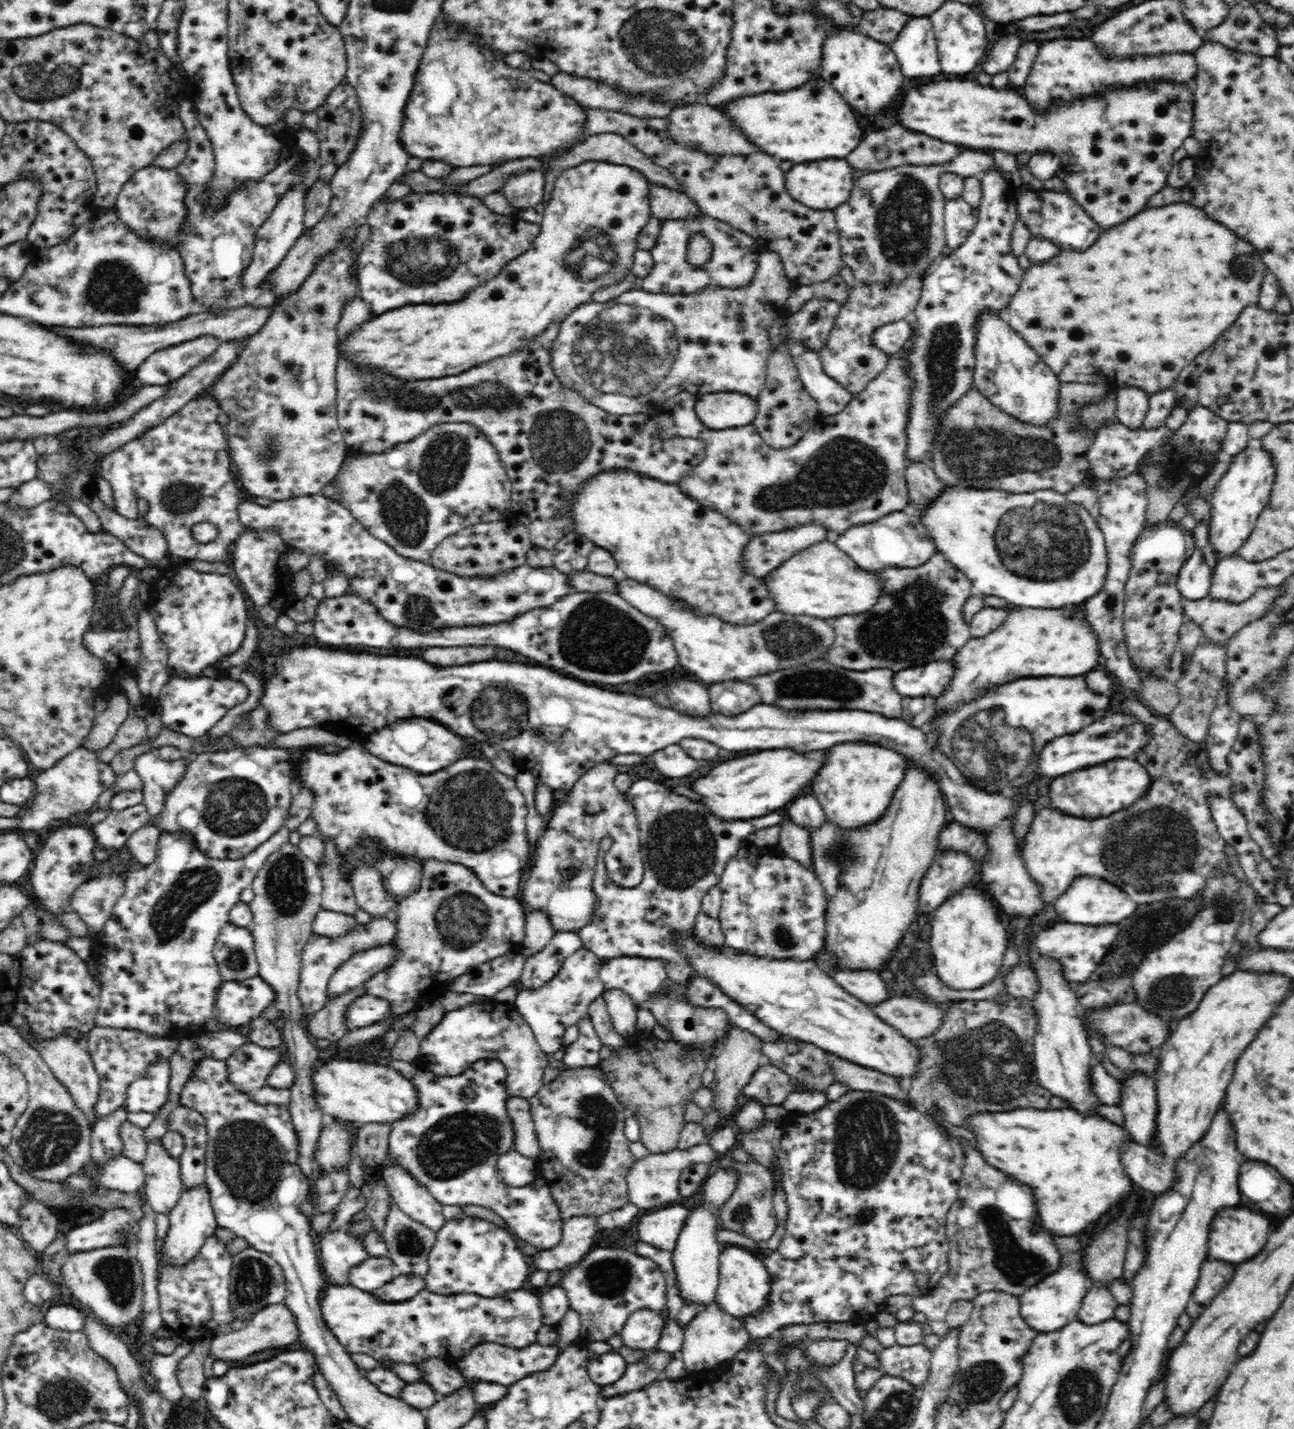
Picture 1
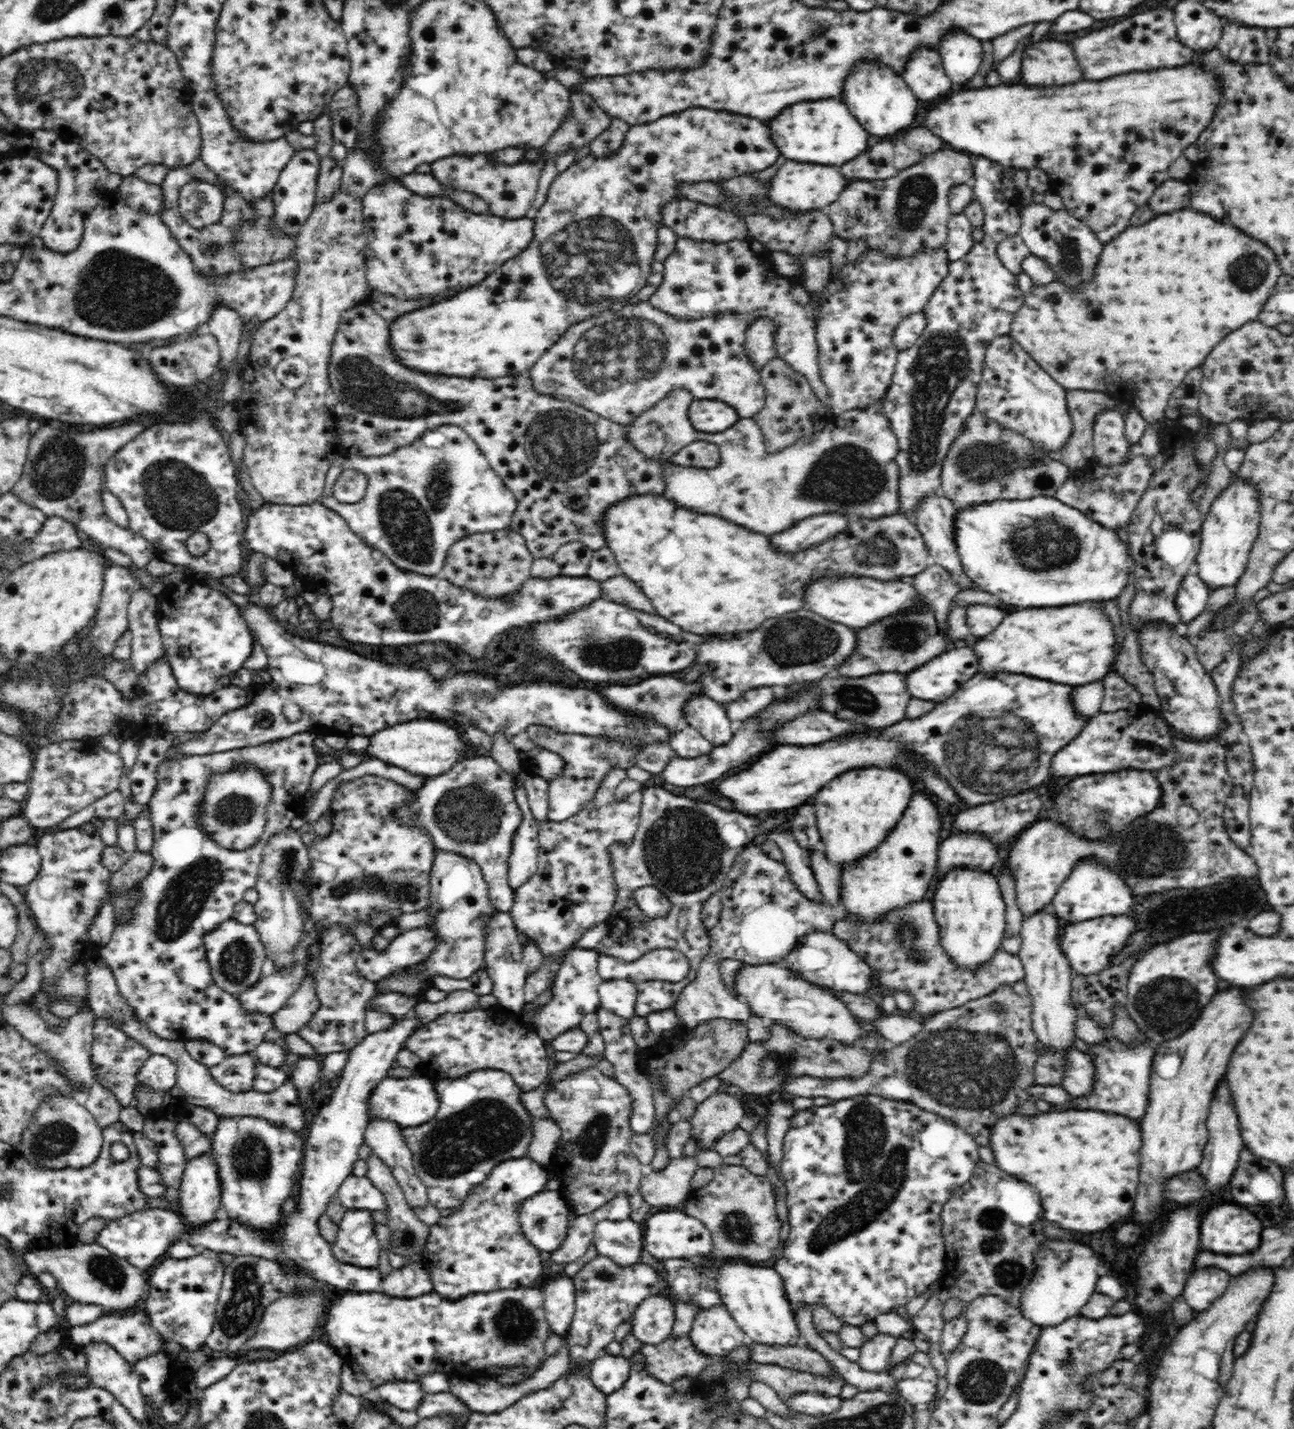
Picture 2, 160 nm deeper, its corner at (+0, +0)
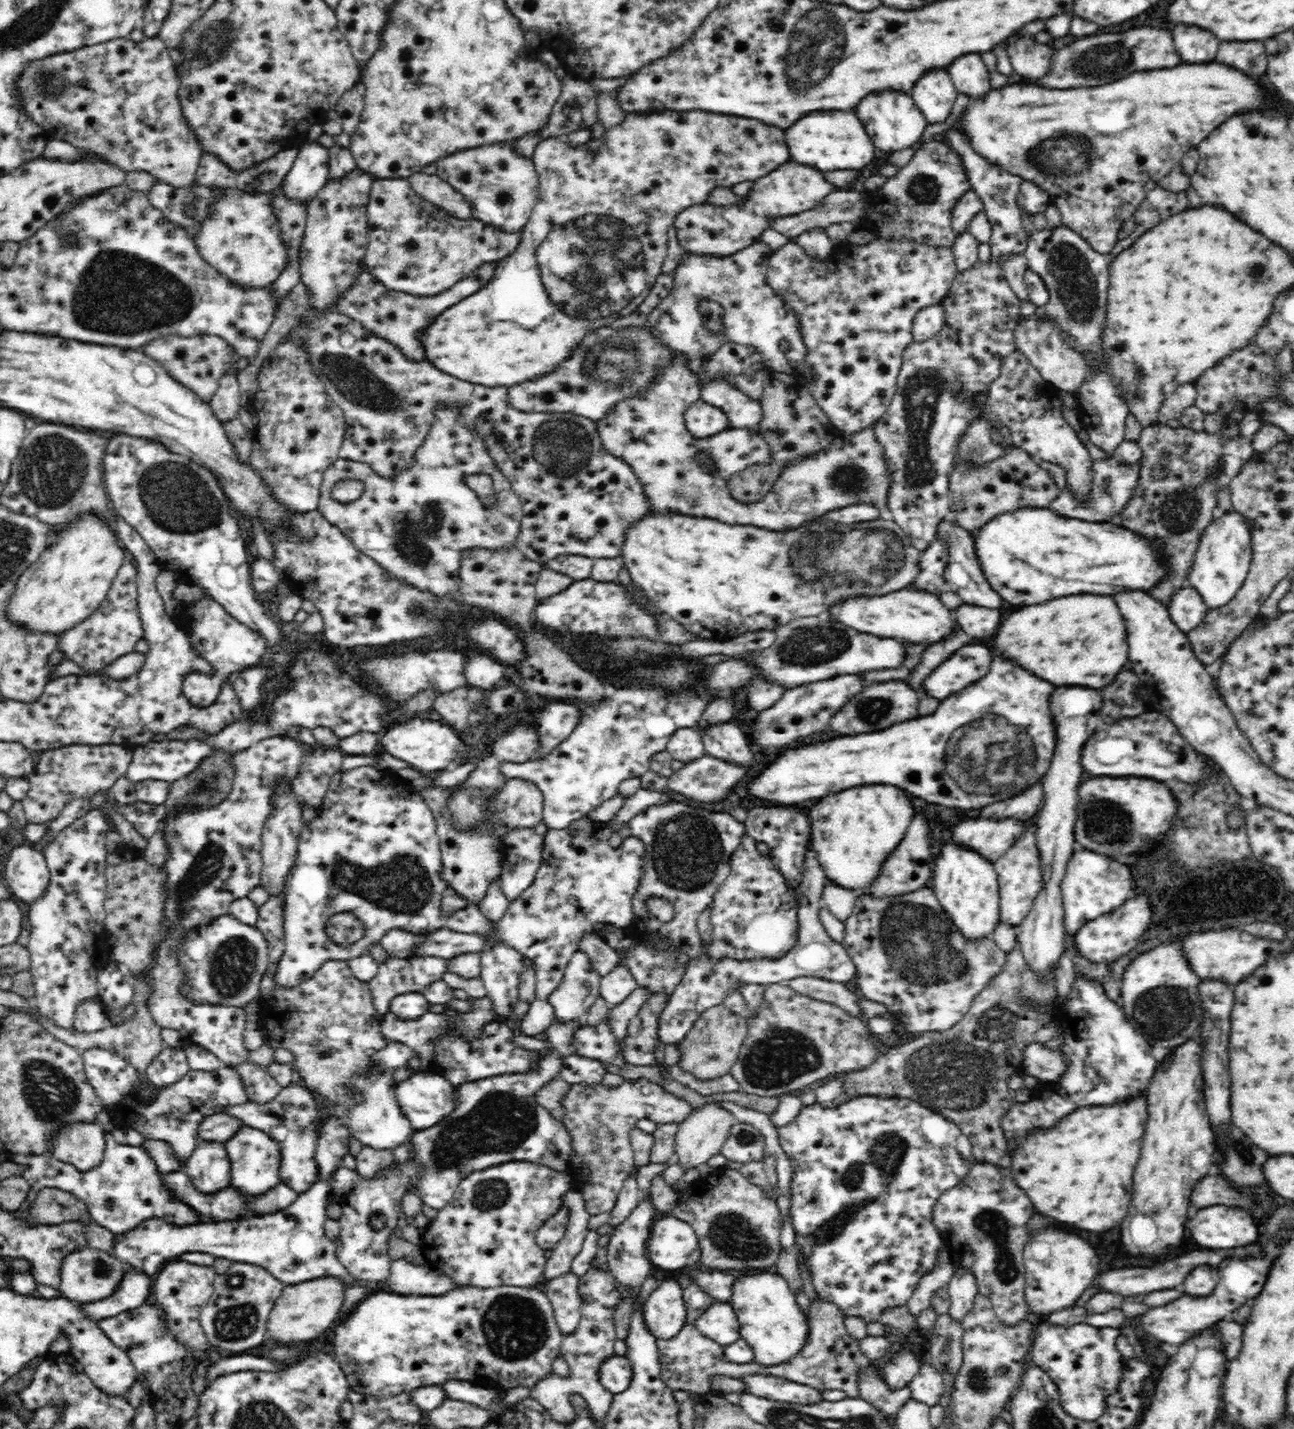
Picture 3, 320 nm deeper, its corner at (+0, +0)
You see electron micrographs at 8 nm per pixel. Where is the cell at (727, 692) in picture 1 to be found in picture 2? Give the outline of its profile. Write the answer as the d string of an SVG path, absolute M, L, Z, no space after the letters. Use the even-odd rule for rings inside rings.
M756 687L747 690L738 700L728 703L725 711L730 720L745 721L770 706L775 698L773 687Z

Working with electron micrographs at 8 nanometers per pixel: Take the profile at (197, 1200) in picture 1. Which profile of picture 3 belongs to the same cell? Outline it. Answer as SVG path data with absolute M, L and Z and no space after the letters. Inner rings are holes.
M200 1141L185 1160L187 1176L199 1192L218 1193L231 1184L231 1162L225 1143Z

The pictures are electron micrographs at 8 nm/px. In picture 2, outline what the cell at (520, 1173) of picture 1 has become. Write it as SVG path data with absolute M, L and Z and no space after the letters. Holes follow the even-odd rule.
M524 1156L522 1158L506 1159L504 1162L498 1163L492 1169L492 1172L486 1176L484 1182L470 1188L466 1194L466 1198L464 1198L464 1202L462 1202L455 1211L451 1212L448 1216L440 1217L440 1220L429 1228L428 1238L425 1244L425 1252L421 1255L422 1259L419 1265L430 1273L430 1279L432 1280L432 1285L434 1285L434 1291L442 1297L456 1300L471 1293L492 1293L501 1289L516 1289L534 1286L534 1284L544 1275L544 1266L542 1266L540 1252L534 1251L525 1237L522 1225L519 1221L519 1210L521 1209L521 1204L526 1199L546 1191L547 1183L551 1179L558 1180L559 1177L553 1172L550 1174L550 1171L544 1165L532 1160L528 1156Z

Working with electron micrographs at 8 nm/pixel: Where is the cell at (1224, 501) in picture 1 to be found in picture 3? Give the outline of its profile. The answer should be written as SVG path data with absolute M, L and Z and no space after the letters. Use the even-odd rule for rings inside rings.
M1230 512L1228 516L1213 520L1203 530L1185 585L1198 591L1208 610L1224 606L1242 588L1250 570L1251 558L1249 522L1246 521L1246 517L1242 517L1242 514Z

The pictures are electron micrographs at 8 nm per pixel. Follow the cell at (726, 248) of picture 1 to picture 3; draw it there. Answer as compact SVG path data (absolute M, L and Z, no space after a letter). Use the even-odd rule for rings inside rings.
M760 240L725 257L686 253L673 272L675 290L671 291L668 298L663 298L658 303L656 310L652 310L648 316L648 322L654 322L654 330L658 330L658 334L666 334L666 338L670 338L670 346L678 346L678 350L714 350L716 352L724 342L733 342L745 348L754 348L761 355L763 366L772 371L808 374L807 348L802 341L799 318L783 302L782 296L775 294L767 282L768 260L774 252L774 249ZM706 299L718 303L718 306L723 309L722 336L710 333L706 328L705 320L699 314L698 304Z

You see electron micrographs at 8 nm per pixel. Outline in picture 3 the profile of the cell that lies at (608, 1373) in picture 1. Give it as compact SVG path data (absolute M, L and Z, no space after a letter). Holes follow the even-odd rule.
M615 1354L612 1358L607 1358L602 1366L599 1366L600 1383L612 1395L627 1390L630 1387L632 1376L631 1364L626 1355L618 1356Z

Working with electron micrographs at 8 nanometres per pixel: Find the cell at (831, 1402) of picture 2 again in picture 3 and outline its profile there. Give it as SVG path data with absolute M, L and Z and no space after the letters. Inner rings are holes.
M744 1374L736 1378L745 1385L743 1394L790 1404L816 1404L823 1402L820 1391L804 1384L770 1376L768 1374Z

